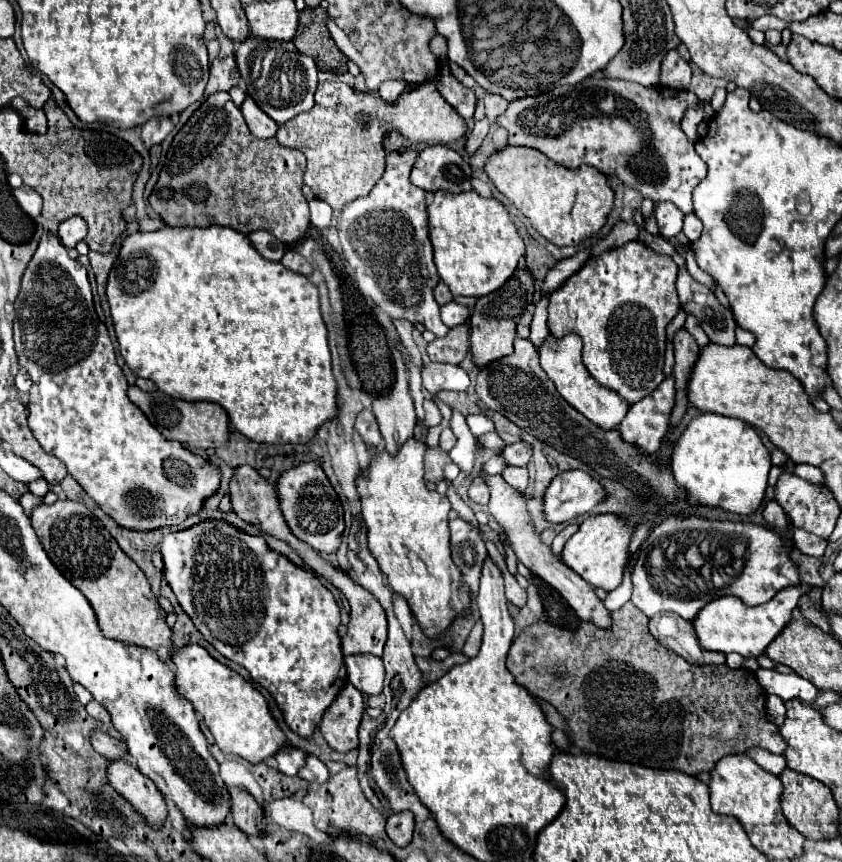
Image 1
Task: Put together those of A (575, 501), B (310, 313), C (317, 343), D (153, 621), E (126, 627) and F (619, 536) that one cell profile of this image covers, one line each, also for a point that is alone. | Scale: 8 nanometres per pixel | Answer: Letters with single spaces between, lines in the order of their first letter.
A
B C
D E
F

